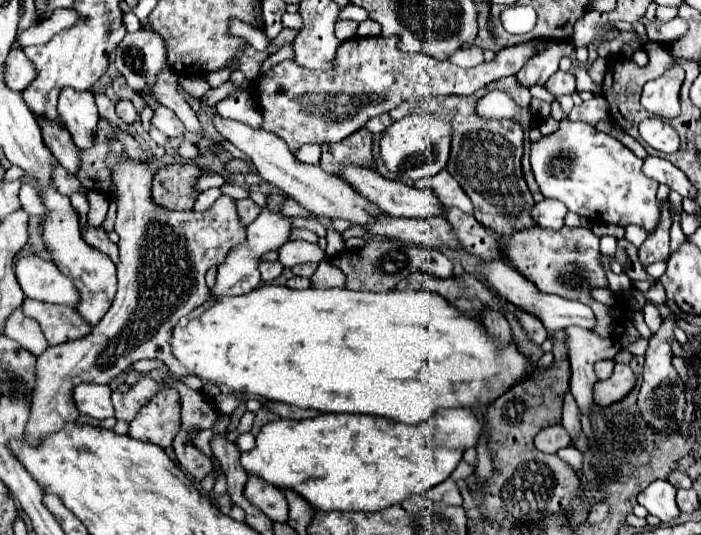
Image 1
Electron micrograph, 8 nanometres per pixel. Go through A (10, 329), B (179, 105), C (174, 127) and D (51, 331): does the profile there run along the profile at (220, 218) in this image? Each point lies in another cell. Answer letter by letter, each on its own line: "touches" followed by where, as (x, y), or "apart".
A: touches (42, 352)
B: apart
C: apart
D: touches (72, 340)

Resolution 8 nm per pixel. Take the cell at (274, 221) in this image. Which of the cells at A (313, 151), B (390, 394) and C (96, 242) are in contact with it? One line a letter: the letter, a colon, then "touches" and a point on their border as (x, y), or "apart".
A: apart
B: touches (236, 295)
C: apart

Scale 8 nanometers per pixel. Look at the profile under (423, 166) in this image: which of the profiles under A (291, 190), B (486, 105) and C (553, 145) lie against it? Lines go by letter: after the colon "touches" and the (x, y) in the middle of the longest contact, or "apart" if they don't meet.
A: apart
B: apart
C: apart

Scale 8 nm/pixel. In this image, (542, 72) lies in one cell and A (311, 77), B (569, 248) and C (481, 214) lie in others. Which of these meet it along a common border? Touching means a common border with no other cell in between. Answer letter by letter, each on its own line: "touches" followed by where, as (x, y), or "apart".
A: touches (525, 62)
B: apart
C: touches (520, 83)

